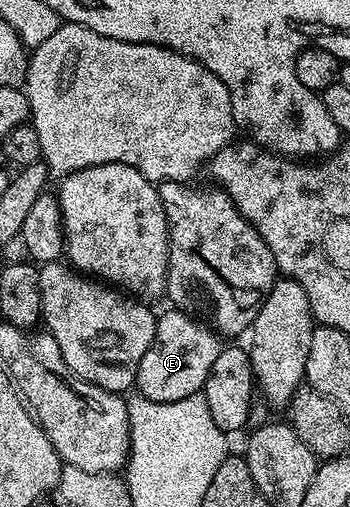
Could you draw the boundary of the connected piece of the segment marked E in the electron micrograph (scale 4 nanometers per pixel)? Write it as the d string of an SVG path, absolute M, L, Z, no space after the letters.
M177 309L169 310L157 316L154 340L148 353L140 357L134 378L137 394L153 403L180 401L199 394L205 388L208 373L212 373L212 365L224 346L223 340L207 324Z

